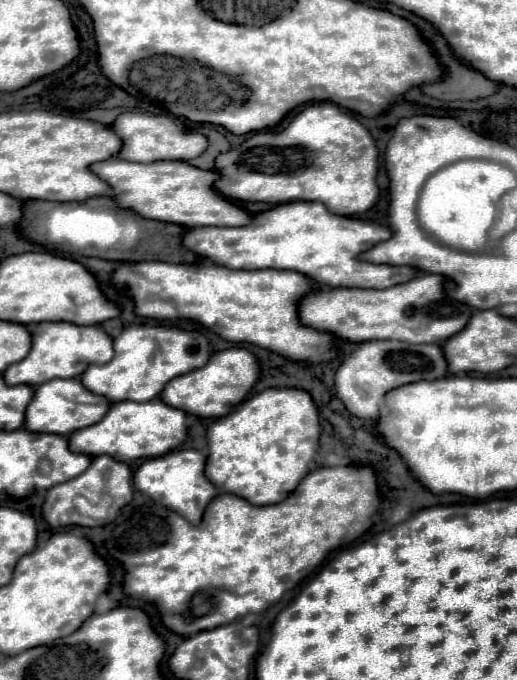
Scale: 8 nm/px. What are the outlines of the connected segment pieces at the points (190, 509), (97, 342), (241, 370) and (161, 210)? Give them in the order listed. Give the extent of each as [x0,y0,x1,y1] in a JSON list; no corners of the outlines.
[[133,449,217,523],[3,323,113,387],[159,347,259,419],[89,159,251,227]]

